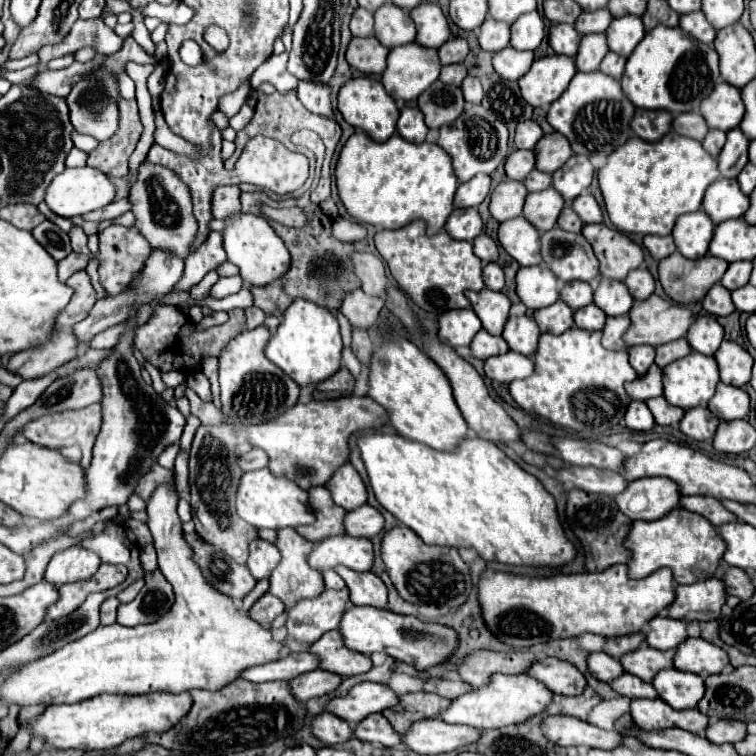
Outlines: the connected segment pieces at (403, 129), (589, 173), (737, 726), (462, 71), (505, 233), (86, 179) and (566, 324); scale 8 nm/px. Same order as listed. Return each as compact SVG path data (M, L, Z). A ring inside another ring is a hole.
M403 107L401 117L397 121L397 133L411 143L423 143L427 131L429 129L423 121L423 113L417 107Z
M573 155L561 169L557 169L553 173L553 187L569 203L591 185L593 175L595 175L595 169L593 169L589 157Z
M719 719L715 723L709 723L705 729L705 737L711 743L737 743L745 737L747 727L743 721L727 721L727 719Z
M457 63L457 65L445 65L445 67L441 67L439 79L445 81L445 83L449 83L449 85L461 85L461 81L465 79L465 75L467 75L465 65Z
M525 217L501 223L499 243L523 267L541 263L541 235Z
M79 167L79 169L65 169L49 183L47 193L45 193L45 203L49 205L49 209L53 213L71 219L71 217L85 215L93 209L109 205L113 201L113 197L115 197L115 187L105 173L101 173L99 169L93 169L93 167Z
M557 301L555 305L537 309L533 319L537 321L539 329L543 333L553 333L553 335L561 335L565 333L569 327L575 325L573 321L573 309L565 303L565 301Z

